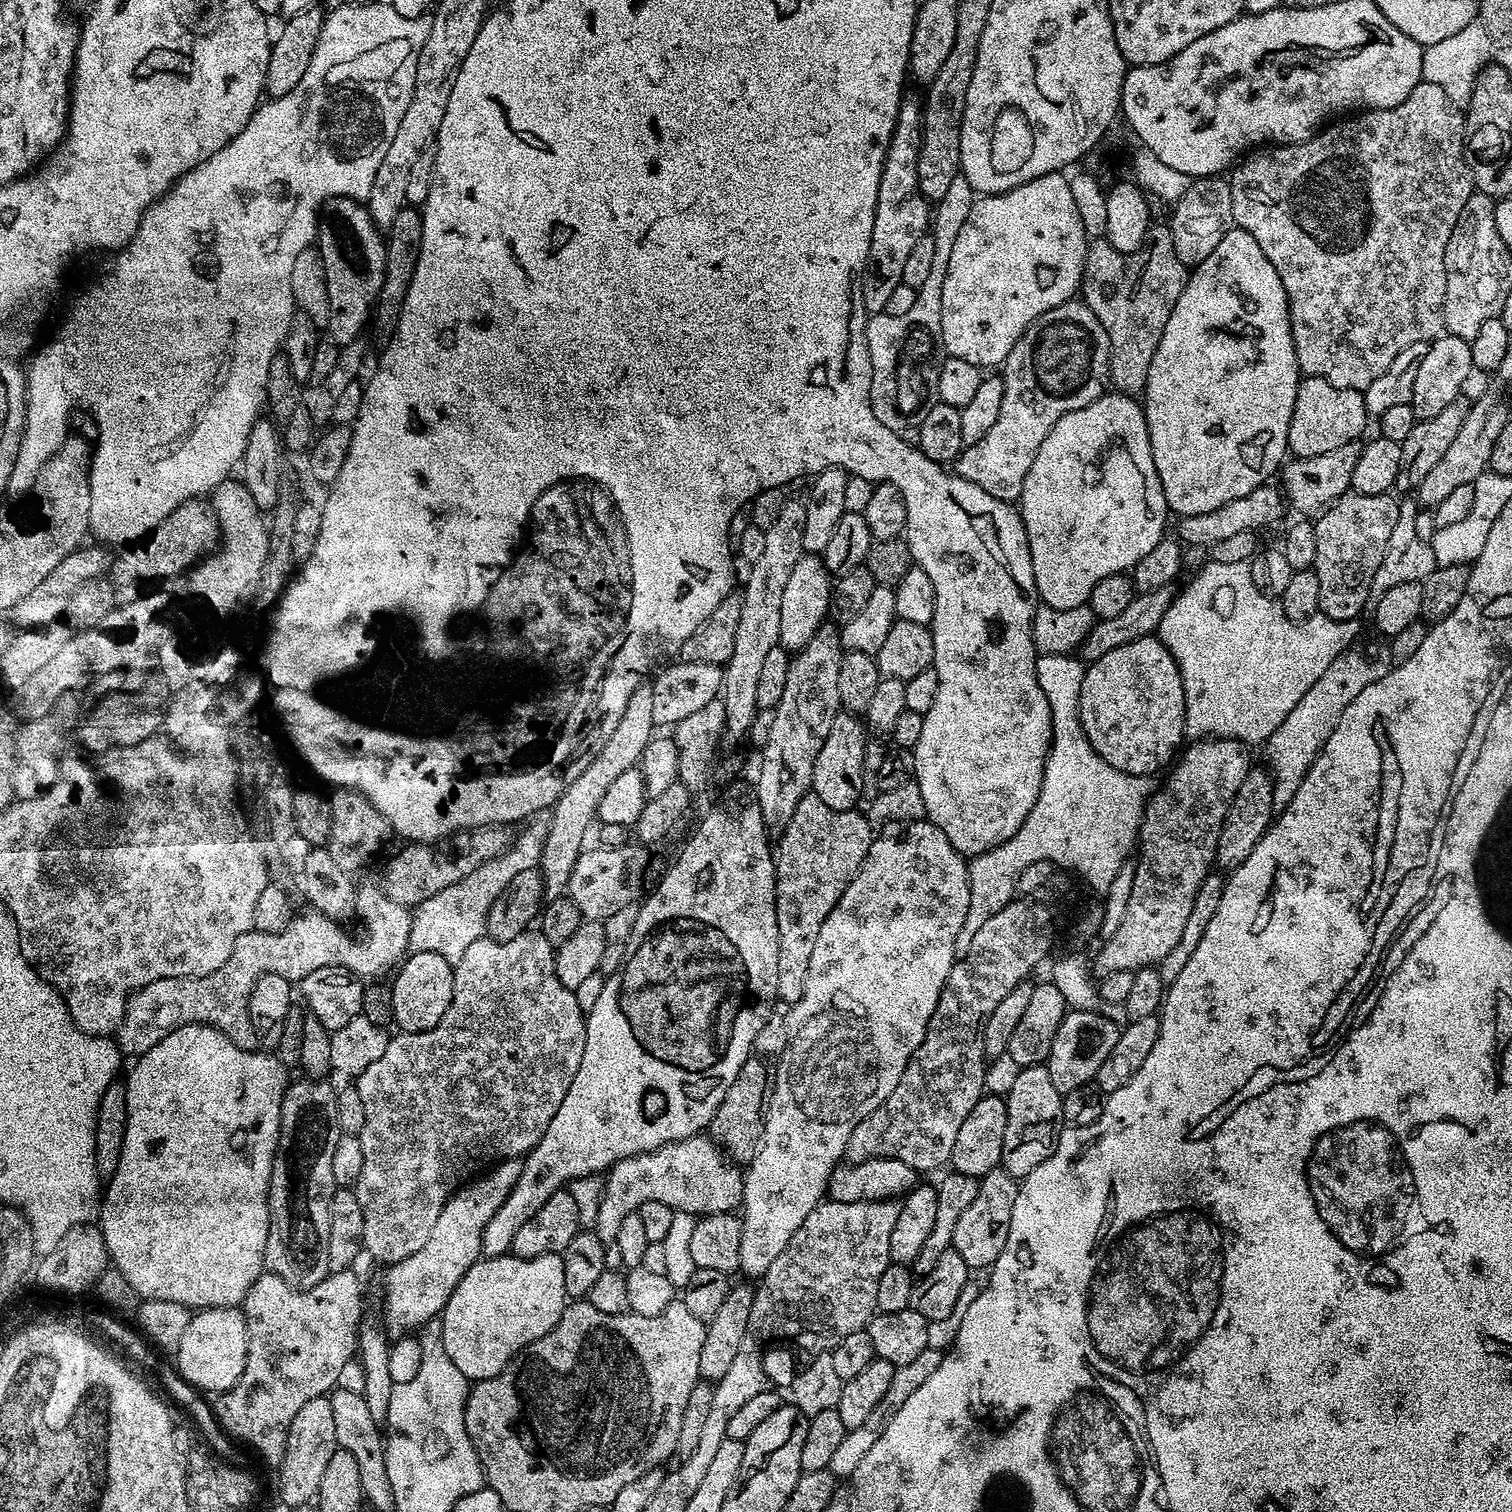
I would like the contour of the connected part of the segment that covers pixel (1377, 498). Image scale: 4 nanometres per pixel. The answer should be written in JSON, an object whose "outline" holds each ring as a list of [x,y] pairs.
{"outline":[[[1351,490],[1342,493],[1336,503],[1319,513],[1315,521],[1316,533],[1320,539],[1320,552],[1316,555],[1314,570],[1318,574],[1318,598],[1320,612],[1331,620],[1354,620],[1364,607],[1369,607],[1372,596],[1374,573],[1382,566],[1382,554],[1386,554],[1386,538],[1390,538],[1390,530],[1394,530],[1394,522],[1398,522],[1400,500],[1395,495],[1358,494]]]}

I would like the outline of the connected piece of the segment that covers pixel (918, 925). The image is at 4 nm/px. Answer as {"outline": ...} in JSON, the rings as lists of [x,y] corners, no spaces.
{"outline":[[[927,819],[920,820],[917,824],[907,825],[905,834],[901,840],[873,839],[870,850],[866,854],[860,873],[852,879],[850,886],[838,898],[838,906],[830,910],[826,922],[822,922],[822,930],[814,942],[814,951],[810,953],[810,970],[806,974],[806,990],[799,1002],[791,1005],[788,1018],[788,1045],[784,1051],[784,1057],[780,1059],[776,1079],[770,1088],[768,1106],[764,1114],[764,1135],[760,1138],[760,1146],[756,1149],[756,1157],[747,1165],[744,1172],[744,1198],[742,1201],[742,1254],[740,1255],[740,1272],[743,1275],[763,1278],[774,1258],[786,1250],[790,1238],[806,1222],[810,1210],[825,1199],[828,1183],[832,1177],[832,1171],[845,1159],[848,1150],[848,1139],[854,1134],[854,1128],[865,1120],[898,1086],[898,1078],[906,1070],[914,1050],[924,1041],[924,1035],[928,1032],[928,1023],[938,1006],[940,991],[946,986],[946,978],[950,974],[952,965],[956,963],[954,954],[954,942],[958,942],[958,934],[966,922],[966,914],[970,910],[970,878],[968,877],[969,861],[961,856],[954,846],[950,846],[950,838],[938,830],[938,826],[929,824]]]}

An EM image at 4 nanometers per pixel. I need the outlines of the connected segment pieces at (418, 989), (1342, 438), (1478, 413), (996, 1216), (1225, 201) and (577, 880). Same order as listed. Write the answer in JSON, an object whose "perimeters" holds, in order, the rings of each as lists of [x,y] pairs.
{"perimeters":[[[[412,952],[399,961],[396,970],[396,977],[390,980],[395,1027],[398,1026],[400,1032],[425,1032],[438,1026],[438,1022],[442,1022],[442,1014],[446,1014],[450,1006],[454,990],[453,961],[442,958],[442,954]]],[[[1304,376],[1294,398],[1294,414],[1290,418],[1288,431],[1288,452],[1296,458],[1330,454],[1330,450],[1338,450],[1338,446],[1360,440],[1368,423],[1370,417],[1363,392],[1330,386],[1326,378]]],[[[1488,392],[1485,396],[1475,397],[1470,414],[1466,414],[1466,422],[1462,422],[1454,442],[1446,449],[1446,454],[1442,454],[1442,459],[1430,469],[1430,474],[1426,474],[1426,478],[1422,478],[1420,485],[1414,489],[1415,499],[1425,509],[1433,509],[1458,486],[1475,484],[1478,477],[1488,471],[1494,438],[1498,438],[1498,433],[1509,418],[1508,404],[1498,393]]],[[[998,1167],[990,1174],[979,1177],[978,1195],[974,1202],[966,1206],[962,1218],[958,1218],[958,1226],[954,1226],[952,1246],[962,1254],[962,1262],[970,1270],[976,1268],[991,1269],[992,1263],[1002,1254],[1006,1246],[1006,1238],[1010,1234],[1010,1214],[1014,1211],[1014,1198],[1018,1187],[1017,1177],[1005,1172],[1003,1167]]],[[[1219,175],[1193,179],[1189,183],[1186,194],[1182,194],[1182,198],[1175,201],[1173,208],[1176,209],[1172,212],[1170,227],[1174,238],[1174,254],[1178,254],[1178,258],[1185,266],[1201,264],[1234,226],[1230,186],[1228,180]]],[[[632,842],[623,848],[590,848],[581,851],[578,862],[574,862],[566,895],[574,902],[583,919],[608,922],[611,916],[618,915],[627,904],[635,905],[641,899],[640,887],[644,884],[644,871],[648,868],[649,849]]]]}

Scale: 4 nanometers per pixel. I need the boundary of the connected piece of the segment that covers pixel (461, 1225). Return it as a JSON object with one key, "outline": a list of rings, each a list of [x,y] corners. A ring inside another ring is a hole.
{"outline":[[[519,1159],[506,1160],[457,1188],[446,1202],[442,1214],[438,1214],[438,1222],[426,1246],[422,1246],[418,1254],[412,1254],[385,1271],[388,1273],[384,1276],[383,1323],[389,1333],[423,1329],[425,1324],[435,1321],[443,1313],[458,1282],[462,1282],[466,1272],[481,1259],[480,1247],[486,1224],[494,1214],[498,1214],[498,1208],[514,1190],[521,1169]]]}

